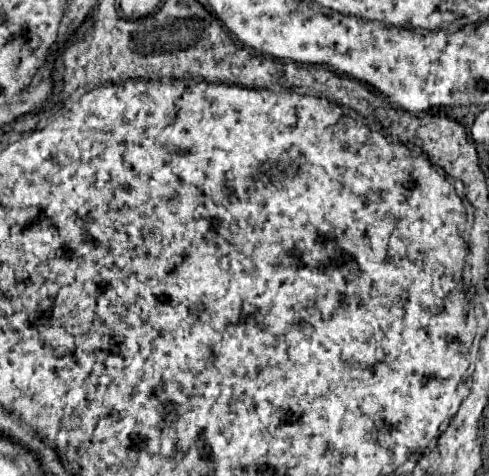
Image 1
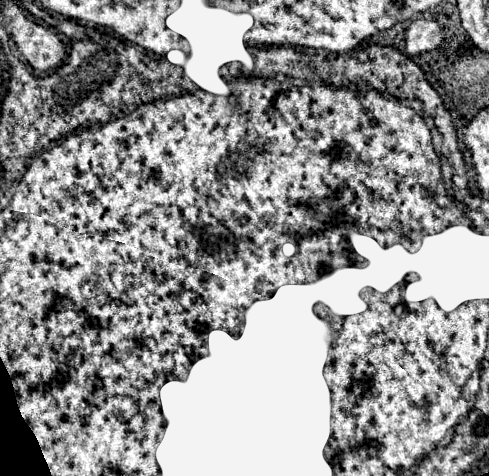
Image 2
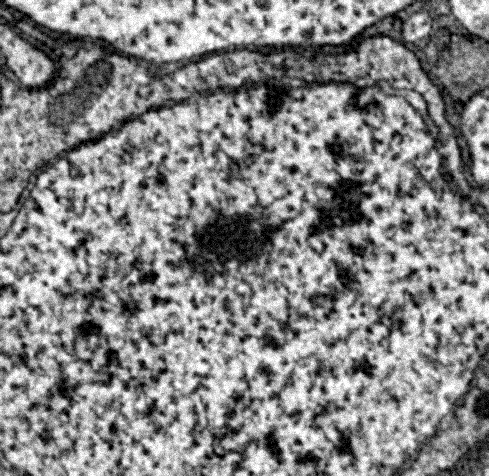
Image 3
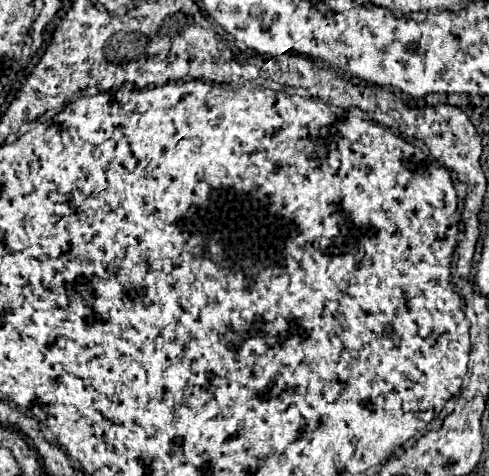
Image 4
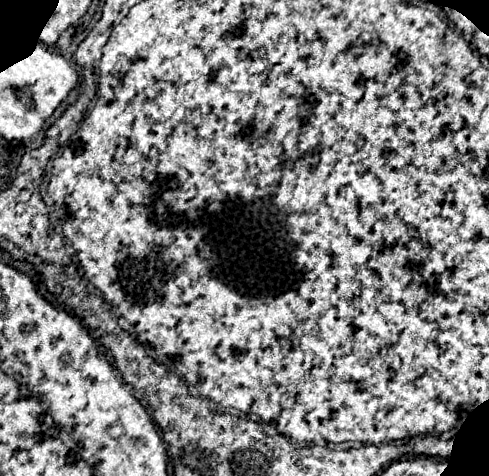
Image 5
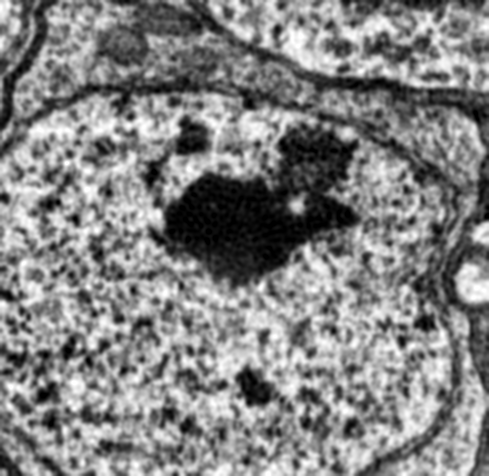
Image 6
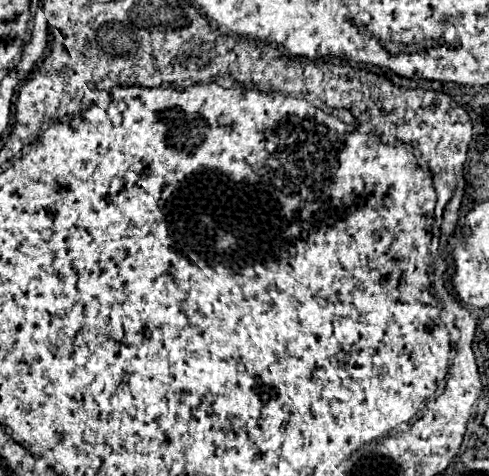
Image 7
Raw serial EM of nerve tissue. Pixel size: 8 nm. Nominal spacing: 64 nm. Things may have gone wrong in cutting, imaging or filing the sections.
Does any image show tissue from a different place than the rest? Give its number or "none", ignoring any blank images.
none

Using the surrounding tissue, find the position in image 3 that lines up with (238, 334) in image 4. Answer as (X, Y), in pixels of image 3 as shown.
(274, 330)

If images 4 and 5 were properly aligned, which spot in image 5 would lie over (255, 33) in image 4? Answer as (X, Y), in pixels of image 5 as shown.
(128, 414)

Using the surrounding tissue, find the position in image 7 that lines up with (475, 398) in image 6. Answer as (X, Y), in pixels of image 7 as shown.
(466, 388)

